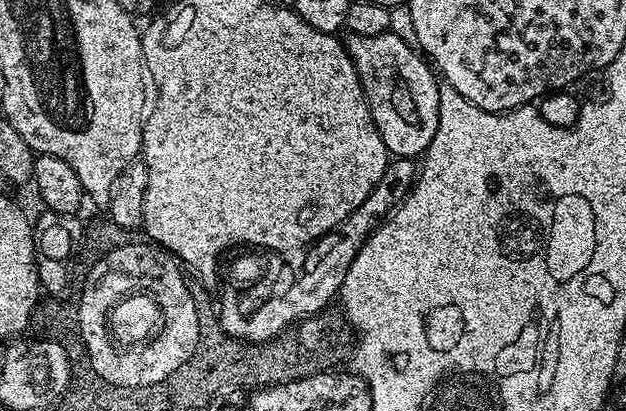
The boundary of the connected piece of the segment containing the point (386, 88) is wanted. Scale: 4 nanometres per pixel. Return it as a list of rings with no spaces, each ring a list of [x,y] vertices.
[[[391,32],[372,36],[348,35],[345,47],[355,63],[371,117],[388,153],[395,158],[422,157],[433,142],[433,134],[437,134],[439,125],[441,84],[432,65],[412,45]]]

